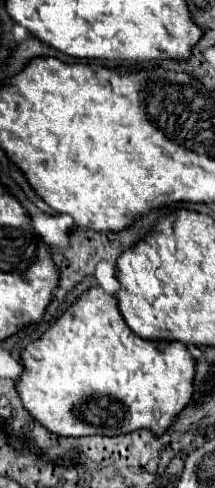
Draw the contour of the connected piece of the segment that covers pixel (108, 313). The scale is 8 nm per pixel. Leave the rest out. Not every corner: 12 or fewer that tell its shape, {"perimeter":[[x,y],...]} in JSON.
{"perimeter":[[91,288],[23,354],[59,436],[163,436],[195,360]]}

